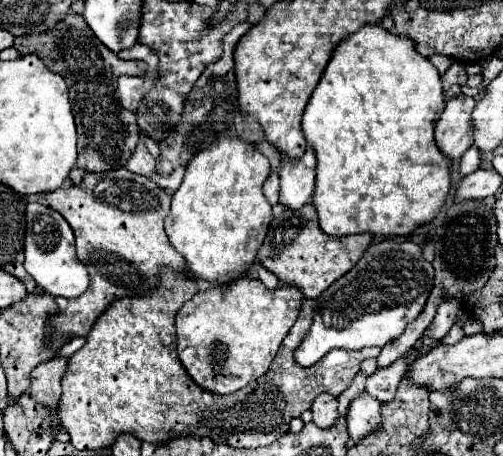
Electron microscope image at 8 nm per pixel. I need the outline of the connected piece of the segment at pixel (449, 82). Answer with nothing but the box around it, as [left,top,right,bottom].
[442,61,468,89]

